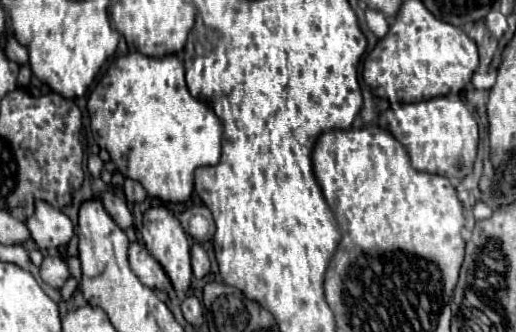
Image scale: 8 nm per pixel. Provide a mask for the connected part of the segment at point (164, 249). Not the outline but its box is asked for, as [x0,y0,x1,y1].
[141,207,193,295]

